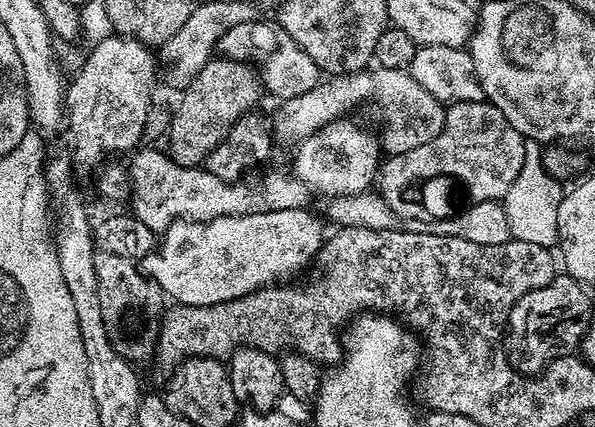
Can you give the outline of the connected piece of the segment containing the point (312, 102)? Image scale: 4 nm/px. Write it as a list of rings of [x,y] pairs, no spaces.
[[[377,66],[359,73],[337,74],[321,80],[313,89],[299,97],[283,100],[278,114],[272,117],[272,129],[286,141],[301,143],[330,122],[345,118],[350,110],[374,97],[385,130],[380,133],[380,145],[385,154],[394,156],[412,151],[423,143],[431,142],[446,126],[443,102],[421,87],[409,70],[392,70]]]

